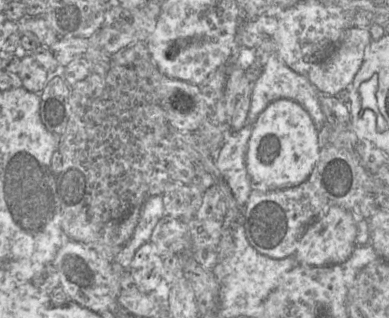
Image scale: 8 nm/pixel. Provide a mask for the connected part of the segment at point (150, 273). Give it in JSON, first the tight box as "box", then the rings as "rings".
{"box":[128,242,163,293],"rings":[[[150,242],[145,243],[136,251],[128,270],[140,292],[153,293],[162,280],[163,257]]]}

